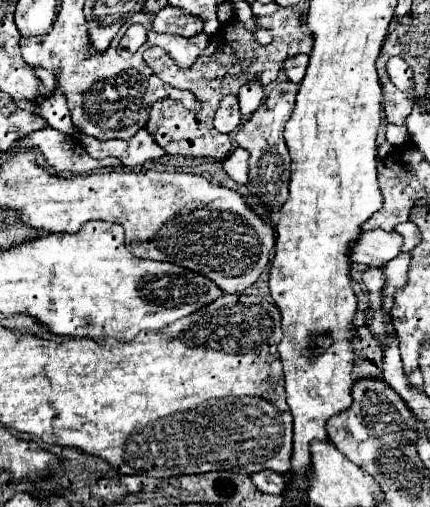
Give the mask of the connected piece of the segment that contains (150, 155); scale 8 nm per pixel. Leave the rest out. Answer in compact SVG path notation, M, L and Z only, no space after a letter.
M146 129L138 131L130 141L98 141L94 137L82 135L80 143L90 153L90 157L104 159L112 155L112 157L118 157L126 167L144 165L146 161L156 161L166 155L166 151L158 147L154 139L150 139Z

